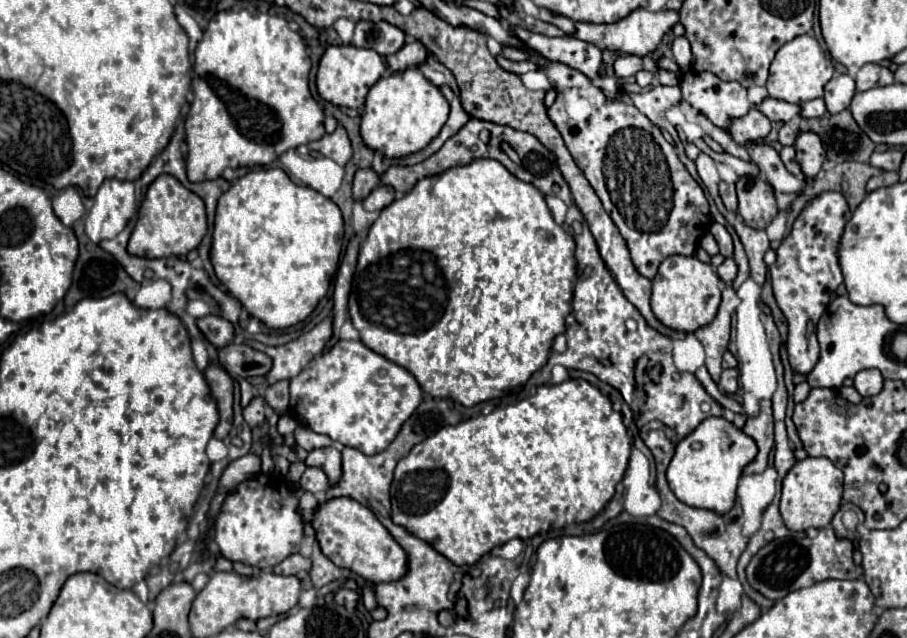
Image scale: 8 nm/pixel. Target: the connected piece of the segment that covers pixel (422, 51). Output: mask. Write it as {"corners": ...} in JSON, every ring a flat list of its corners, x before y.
{"corners":[[409,41,409,43,403,45,403,49,399,49,393,55,389,55,387,63,389,63,391,71,397,73,397,71,405,71,409,67,417,67,417,65,425,63,427,55,429,53,427,53,425,45,421,45,419,41]]}

